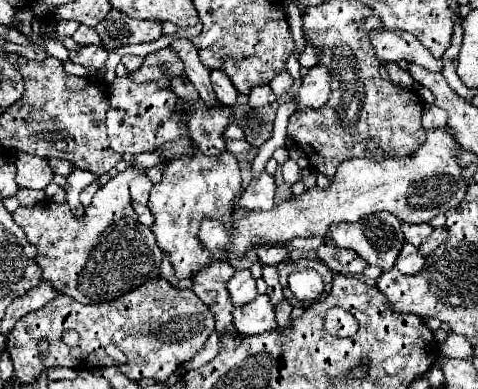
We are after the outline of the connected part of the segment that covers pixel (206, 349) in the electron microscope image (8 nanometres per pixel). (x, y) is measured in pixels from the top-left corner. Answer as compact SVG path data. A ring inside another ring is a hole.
M212 333L212 335L208 337L206 345L196 353L196 357L190 359L190 361L182 366L183 370L190 371L192 369L198 369L198 367L202 367L202 365L206 365L218 351L220 351L220 333Z

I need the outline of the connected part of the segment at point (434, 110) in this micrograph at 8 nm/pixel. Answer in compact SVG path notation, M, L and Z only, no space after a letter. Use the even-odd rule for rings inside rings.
M426 105L424 107L424 113L422 113L422 125L426 129L432 129L432 127L446 127L446 117L448 113L436 105Z

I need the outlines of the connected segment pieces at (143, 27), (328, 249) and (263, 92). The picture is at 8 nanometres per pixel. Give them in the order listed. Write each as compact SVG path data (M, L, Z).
M112 9L94 29L102 37L102 47L108 51L130 43L150 43L162 35L160 21L130 19L126 13L116 9Z
M326 239L326 241L318 247L316 259L322 261L324 265L328 265L332 271L344 273L344 275L362 273L362 271L366 269L366 261L362 261L352 249L340 249L340 247L336 247L330 239Z
M260 85L258 89L252 89L248 97L250 97L248 103L250 103L254 109L258 109L258 107L264 107L264 105L272 103L272 89L270 89L268 85Z

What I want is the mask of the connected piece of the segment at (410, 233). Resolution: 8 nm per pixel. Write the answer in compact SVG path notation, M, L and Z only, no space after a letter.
M402 223L402 231L404 231L408 243L412 243L414 247L420 247L422 241L432 233L432 227L430 227L430 225L412 225L412 223Z

